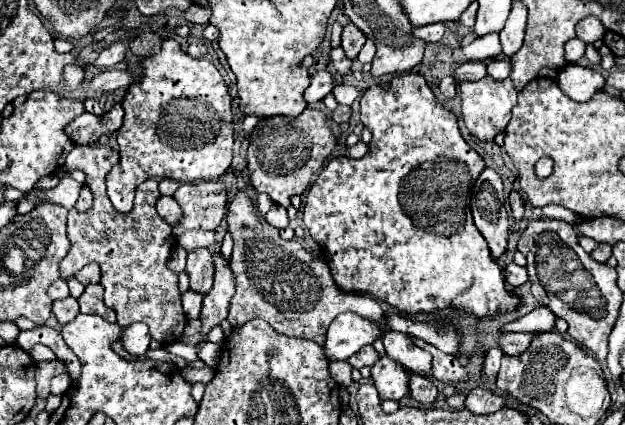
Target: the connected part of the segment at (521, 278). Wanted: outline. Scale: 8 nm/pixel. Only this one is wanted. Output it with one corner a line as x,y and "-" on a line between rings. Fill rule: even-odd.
508,264
506,270
504,270
504,278
506,278
506,282
510,286
518,288
518,286
522,286
528,280
528,272
526,272
526,268
520,268
516,264

